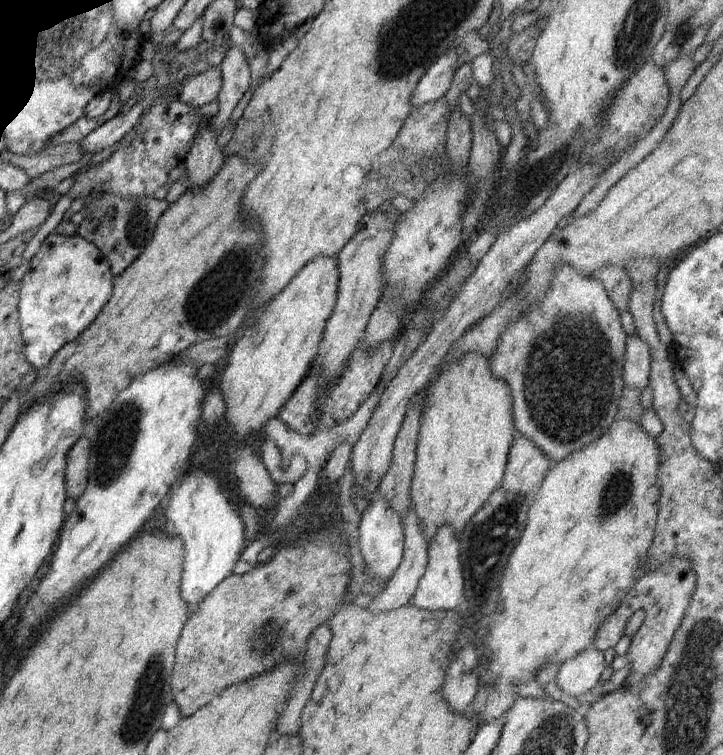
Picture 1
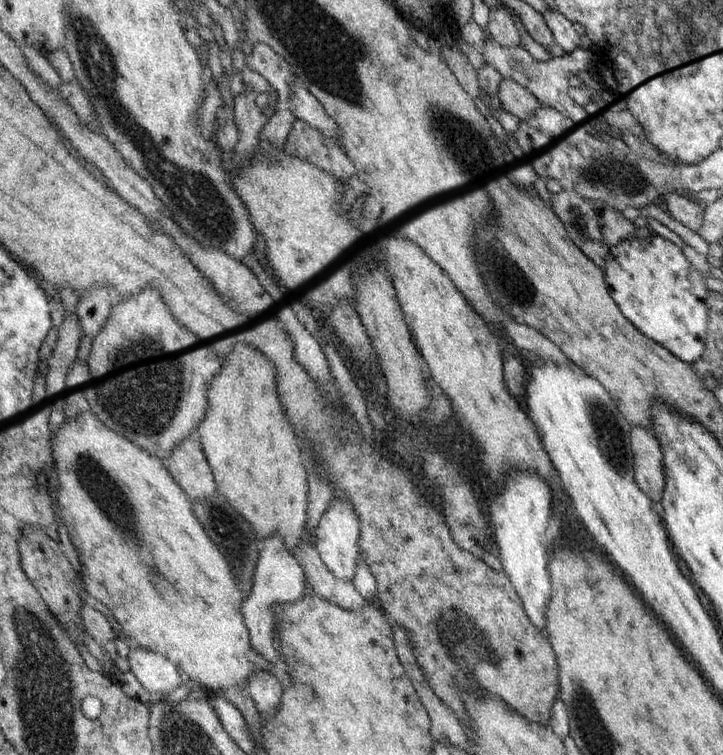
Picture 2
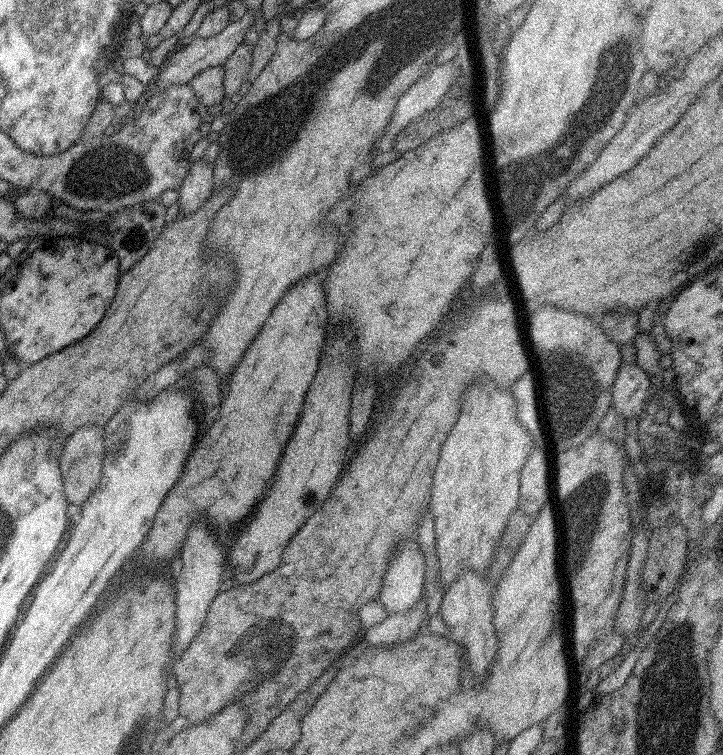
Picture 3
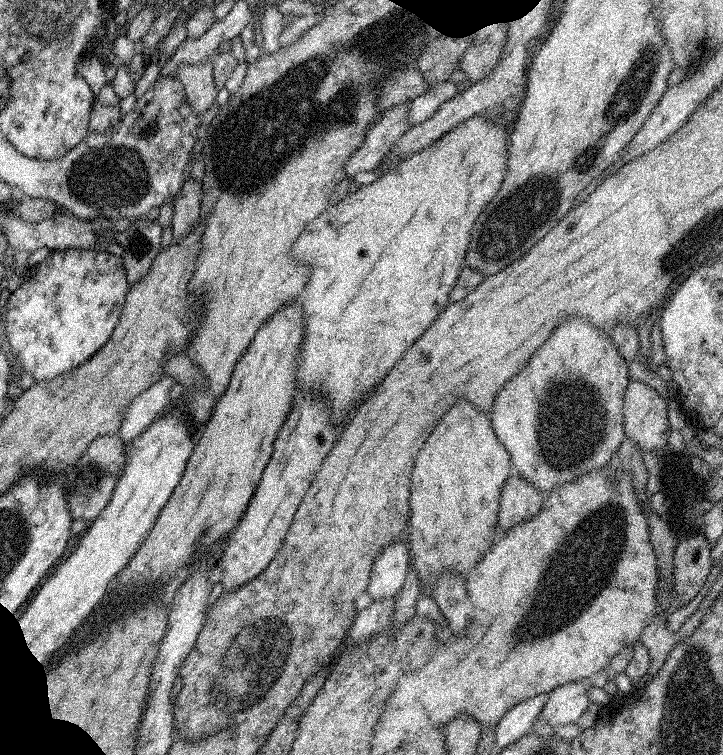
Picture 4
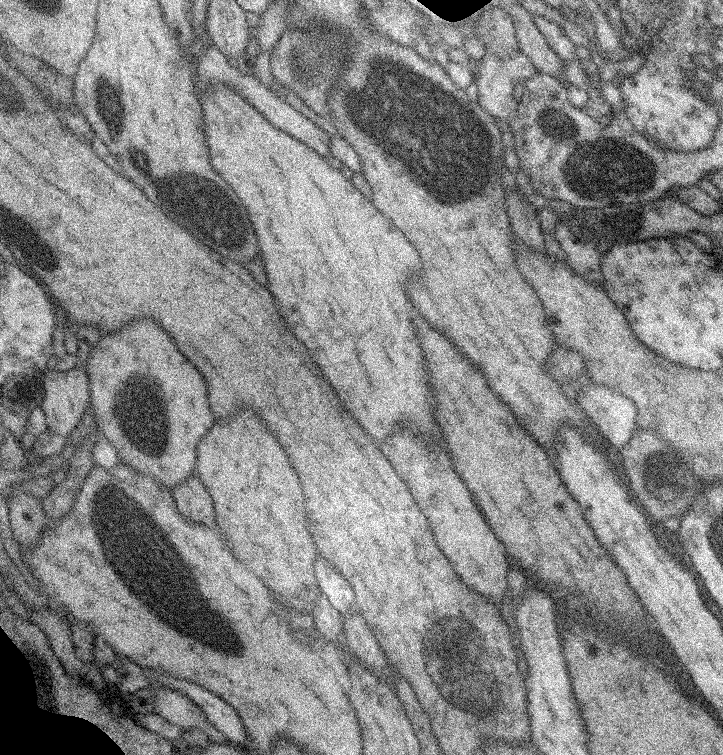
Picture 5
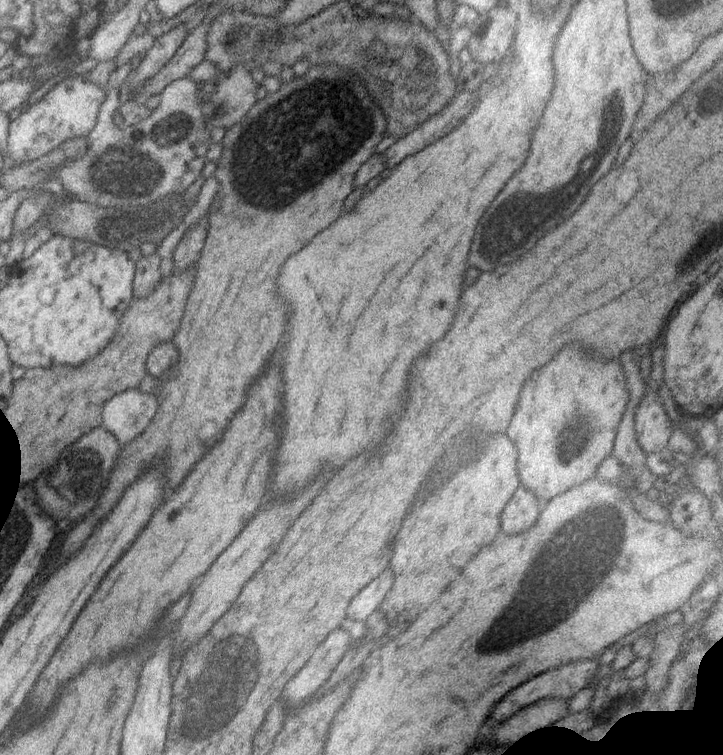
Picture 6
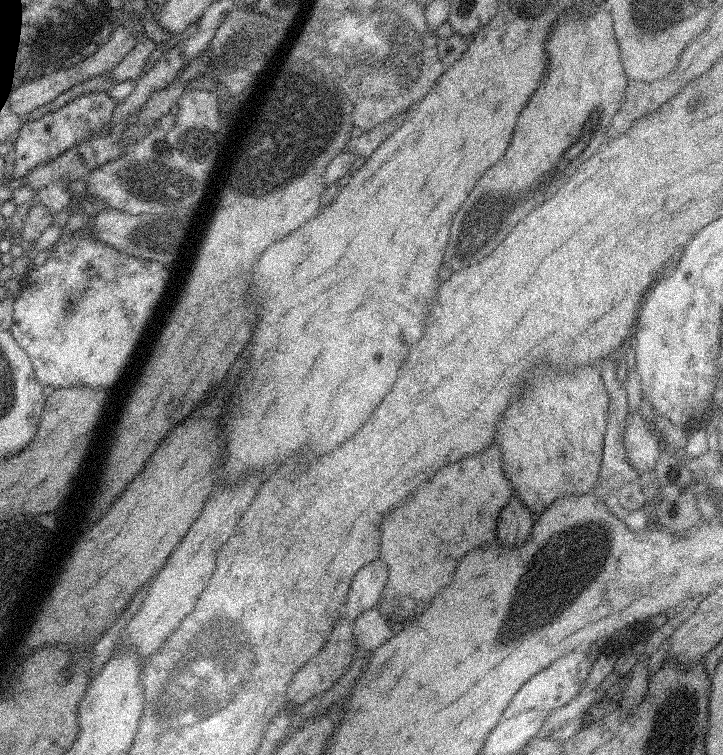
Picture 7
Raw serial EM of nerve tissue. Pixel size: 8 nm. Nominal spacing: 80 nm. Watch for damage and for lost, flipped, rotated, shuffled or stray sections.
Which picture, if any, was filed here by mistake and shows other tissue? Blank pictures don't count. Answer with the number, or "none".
none

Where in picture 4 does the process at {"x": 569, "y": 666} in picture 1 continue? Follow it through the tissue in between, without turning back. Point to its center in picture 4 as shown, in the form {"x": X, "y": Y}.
{"x": 565, "y": 705}

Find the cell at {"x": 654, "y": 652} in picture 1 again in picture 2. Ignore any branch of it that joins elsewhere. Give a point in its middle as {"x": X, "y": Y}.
{"x": 53, "y": 577}

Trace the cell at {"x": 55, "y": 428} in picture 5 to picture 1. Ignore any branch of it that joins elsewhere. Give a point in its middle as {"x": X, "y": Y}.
{"x": 638, "y": 357}

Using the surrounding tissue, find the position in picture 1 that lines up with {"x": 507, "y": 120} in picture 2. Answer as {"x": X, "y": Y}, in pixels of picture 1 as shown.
{"x": 220, "y": 108}

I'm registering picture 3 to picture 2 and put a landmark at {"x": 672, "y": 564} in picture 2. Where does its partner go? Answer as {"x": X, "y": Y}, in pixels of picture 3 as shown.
{"x": 62, "y": 563}

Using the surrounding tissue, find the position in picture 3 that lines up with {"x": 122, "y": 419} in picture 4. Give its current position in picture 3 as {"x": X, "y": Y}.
{"x": 112, "y": 409}

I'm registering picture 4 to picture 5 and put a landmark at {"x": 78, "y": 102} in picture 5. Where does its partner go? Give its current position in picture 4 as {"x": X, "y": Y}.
{"x": 665, "y": 97}

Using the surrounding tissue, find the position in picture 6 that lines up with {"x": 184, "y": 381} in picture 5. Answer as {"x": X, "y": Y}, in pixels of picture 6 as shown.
{"x": 537, "y": 387}

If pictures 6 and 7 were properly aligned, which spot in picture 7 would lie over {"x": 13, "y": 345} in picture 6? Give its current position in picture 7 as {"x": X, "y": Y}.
{"x": 34, "y": 360}

